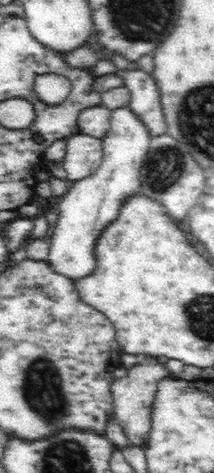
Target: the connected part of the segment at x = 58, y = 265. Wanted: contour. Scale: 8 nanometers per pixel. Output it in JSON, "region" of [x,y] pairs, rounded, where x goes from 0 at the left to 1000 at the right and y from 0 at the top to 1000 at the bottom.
{"region":[[[593,224],[514,233],[519,266],[477,294],[481,347],[407,376],[322,387],[332,402],[276,427],[276,469],[238,512],[220,556],[262,577],[332,592],[421,577],[444,567],[435,518],[463,488],[547,461],[579,419],[654,406],[659,357],[710,294],[678,258]]]}

